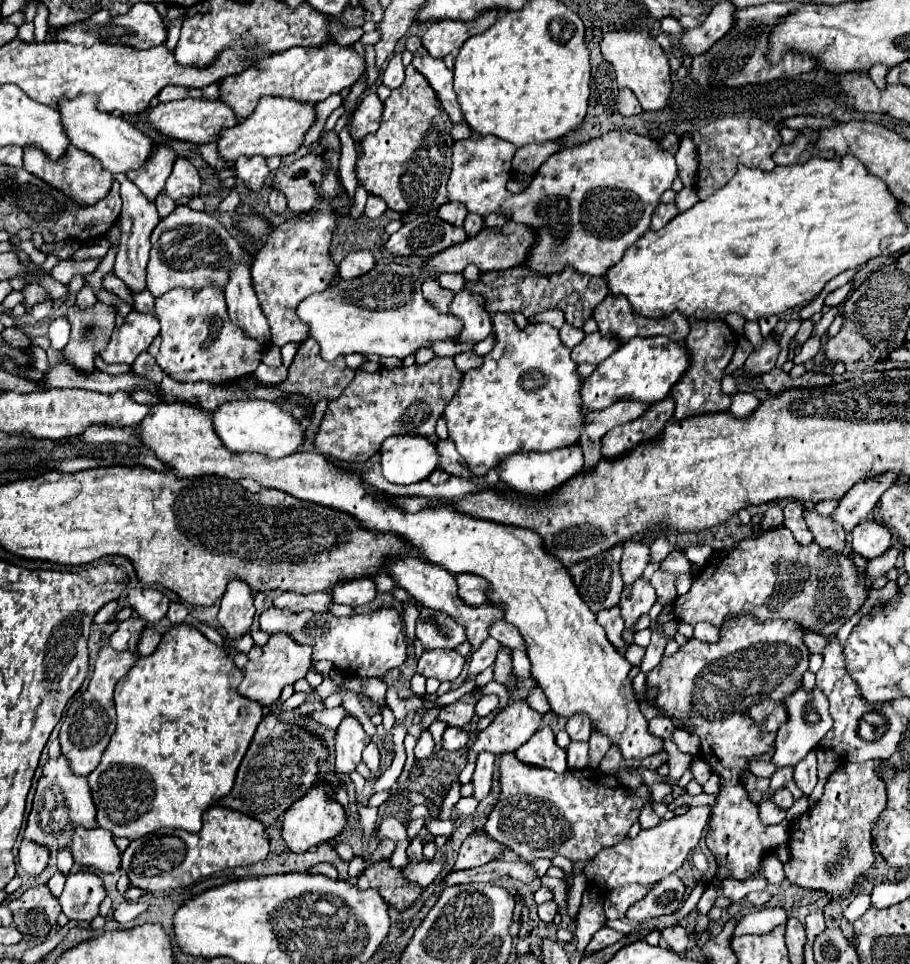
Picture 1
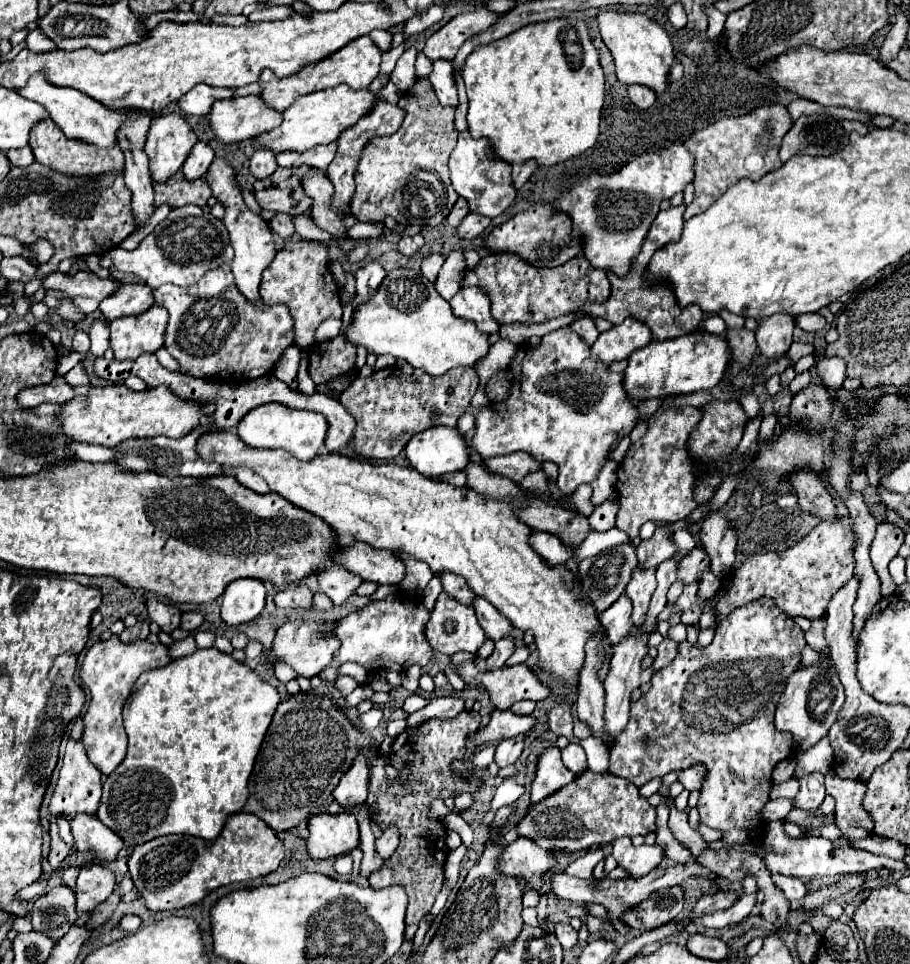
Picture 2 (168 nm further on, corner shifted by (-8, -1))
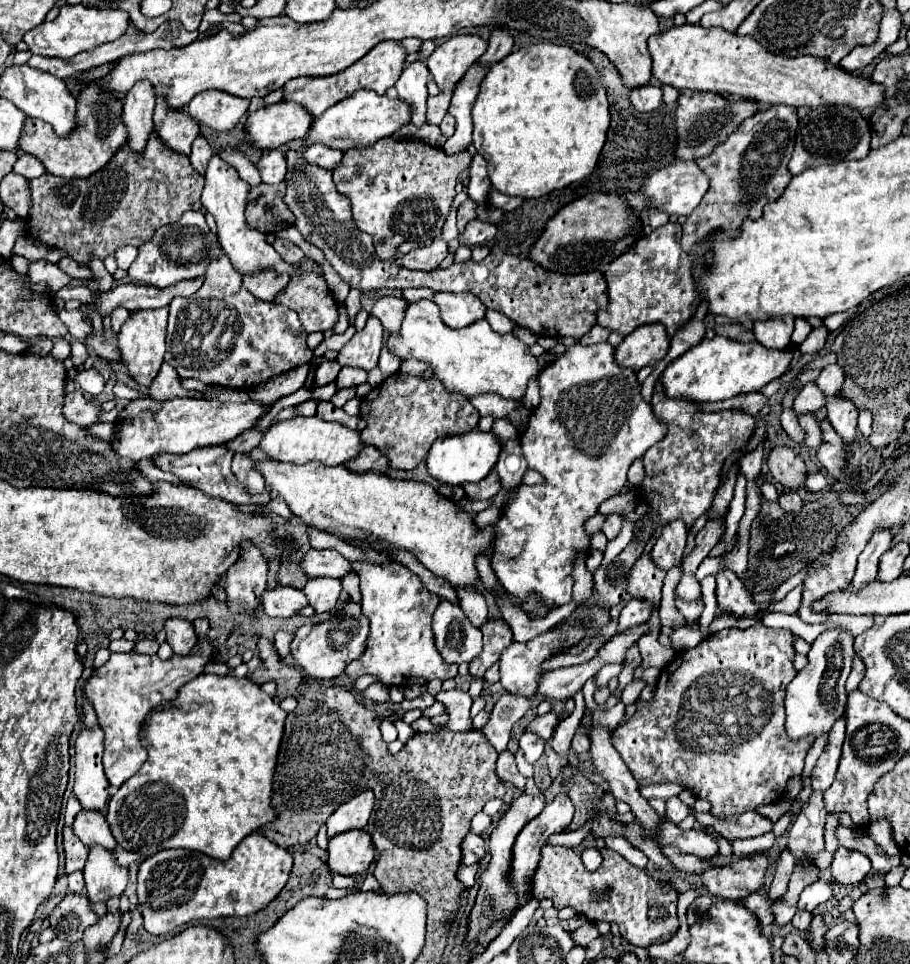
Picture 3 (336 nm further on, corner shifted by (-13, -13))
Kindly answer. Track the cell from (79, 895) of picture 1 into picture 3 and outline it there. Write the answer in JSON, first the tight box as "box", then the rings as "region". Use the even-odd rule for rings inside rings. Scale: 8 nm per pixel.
{"box":[86,846,128,904],"region":[[[102,846],[90,848],[86,866],[86,896],[92,904],[108,902],[114,896],[120,896],[128,882],[128,868],[120,868],[112,860],[112,852],[102,850]]]}

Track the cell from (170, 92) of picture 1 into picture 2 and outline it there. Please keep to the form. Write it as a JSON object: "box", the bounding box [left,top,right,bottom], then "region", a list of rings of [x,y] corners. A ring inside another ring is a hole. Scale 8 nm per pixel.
{"box":[179,84,233,116],"region":[[[197,84],[197,86],[193,86],[193,90],[189,90],[187,94],[183,94],[179,98],[179,106],[181,106],[183,114],[207,116],[213,102],[215,100],[225,100],[225,98],[233,98],[233,90]]]}

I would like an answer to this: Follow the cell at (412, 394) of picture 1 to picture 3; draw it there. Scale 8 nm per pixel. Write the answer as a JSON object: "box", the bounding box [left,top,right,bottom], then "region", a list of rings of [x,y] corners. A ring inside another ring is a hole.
{"box":[358,372,480,470],"region":[[[402,372],[386,378],[386,386],[380,384],[360,398],[358,416],[366,422],[366,428],[360,432],[362,442],[376,446],[388,458],[390,466],[400,470],[416,468],[426,458],[430,442],[464,434],[476,428],[480,420],[478,410],[466,396],[442,390],[434,378],[422,380],[420,376],[406,376]]]}

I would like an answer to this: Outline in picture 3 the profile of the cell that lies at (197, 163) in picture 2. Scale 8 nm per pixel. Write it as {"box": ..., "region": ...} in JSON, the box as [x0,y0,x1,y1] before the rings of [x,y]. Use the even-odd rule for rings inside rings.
{"box":[190,138,214,174],"region":[[[196,138],[194,146],[192,146],[192,154],[190,154],[190,162],[194,166],[194,170],[198,174],[206,174],[206,166],[208,166],[208,160],[214,156],[210,144],[206,142],[206,138]]]}

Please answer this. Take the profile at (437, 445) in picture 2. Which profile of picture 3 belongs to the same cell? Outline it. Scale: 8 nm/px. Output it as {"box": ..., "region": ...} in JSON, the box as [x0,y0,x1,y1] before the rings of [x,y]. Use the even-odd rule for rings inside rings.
{"box":[426,430,500,486],"region":[[[470,430],[470,432],[458,434],[458,436],[438,438],[428,450],[426,468],[428,468],[428,474],[432,478],[436,478],[438,482],[450,484],[450,486],[462,486],[464,482],[482,480],[496,464],[498,454],[500,454],[500,442],[492,432]]]}

